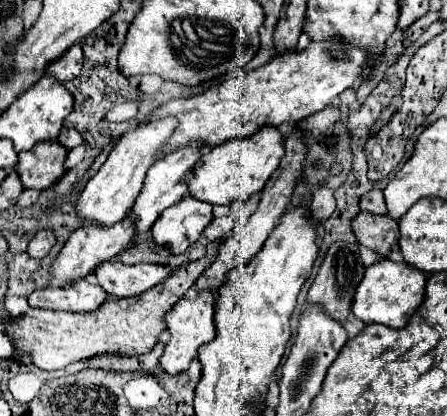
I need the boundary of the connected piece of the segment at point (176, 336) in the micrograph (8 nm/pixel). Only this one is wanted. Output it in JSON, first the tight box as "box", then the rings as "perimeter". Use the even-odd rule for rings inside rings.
{"box":[159,290,215,374],"perimeter":[[[199,290],[197,294],[189,294],[189,298],[183,298],[167,314],[165,322],[167,322],[167,332],[171,334],[171,338],[165,346],[165,354],[161,356],[159,364],[169,374],[179,374],[179,372],[187,370],[191,360],[197,356],[199,346],[205,342],[211,342],[215,338],[215,310],[213,310],[213,306],[215,306],[215,298],[213,298],[211,290]]]}

